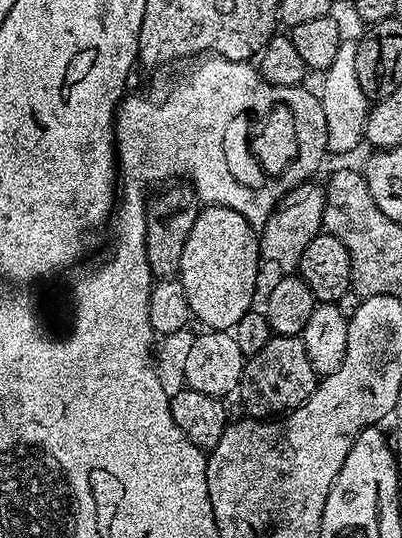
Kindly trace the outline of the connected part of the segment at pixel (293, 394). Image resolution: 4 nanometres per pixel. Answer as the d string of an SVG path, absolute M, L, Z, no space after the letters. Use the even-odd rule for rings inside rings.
M271 335L268 346L242 365L240 393L250 418L278 418L289 414L301 404L307 404L319 386L320 377L312 370L312 362L308 362L308 350L304 350L301 336Z

